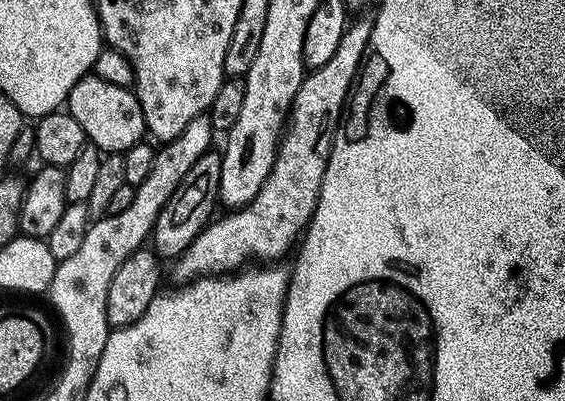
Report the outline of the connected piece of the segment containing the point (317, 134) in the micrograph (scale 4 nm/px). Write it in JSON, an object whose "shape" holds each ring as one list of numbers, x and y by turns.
{"shape":[[365,17,354,18,352,22,346,26,343,37,341,40,339,40,339,49,335,49,335,53,327,60,327,62,325,62,325,64,312,68,312,70,306,74,305,80,303,80,303,82,299,85,299,93,295,93,295,101,289,110,289,117,285,125,285,130,281,136,281,143,277,147,275,165,271,165,271,173,267,173,267,181,263,181,263,185,259,189,259,193,255,193,255,197,249,203,248,207,238,207,230,210,228,213,225,213,229,215,223,216,222,219,214,218,212,222,206,225,206,227,197,234,195,241,191,241,189,248,187,248,182,255,178,255,175,262,172,264,172,267,174,266,174,277,181,279,177,281,192,281,202,277,221,277,226,273,233,273,238,269,244,268,246,266,245,259,253,259,249,261,281,261,277,259,283,258,289,250,291,250,290,252,294,250,295,244,302,238,303,232,305,228,308,227,309,221,313,218,313,214,317,208,317,202,321,196,321,186,323,185,323,173,327,169,327,161,329,160,329,154,333,148,333,139,336,137,336,135,338,135,339,128,342,126,343,116,346,114,347,104,351,99,351,92,354,90,355,84,358,82,359,72,367,58,367,52,369,51,369,38,371,37,373,21,372,18,369,17,366,17,366,19,361,18]]}

